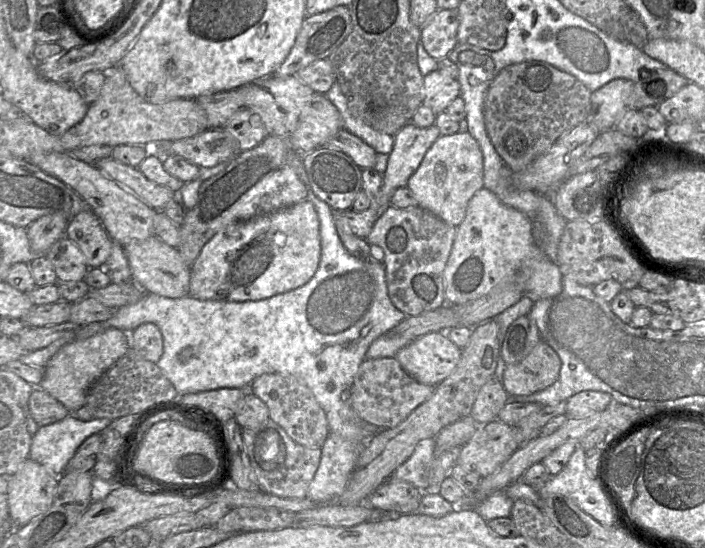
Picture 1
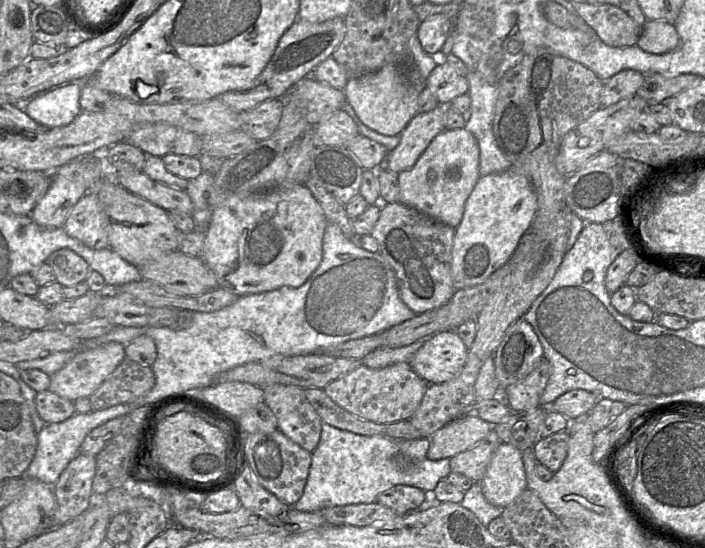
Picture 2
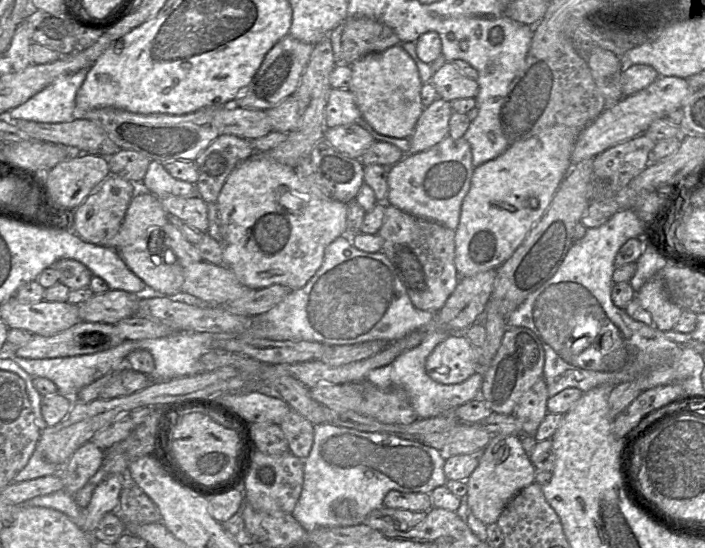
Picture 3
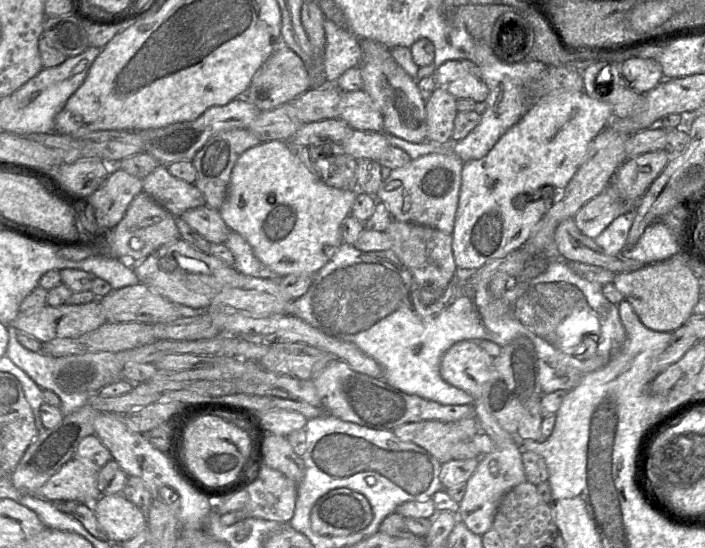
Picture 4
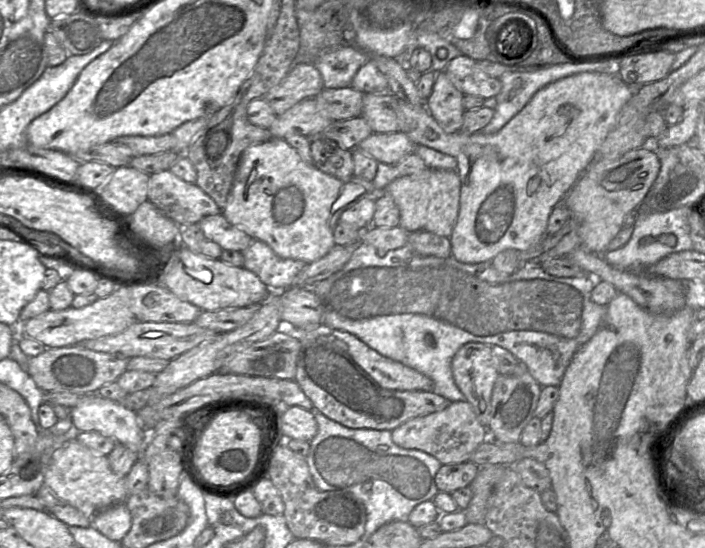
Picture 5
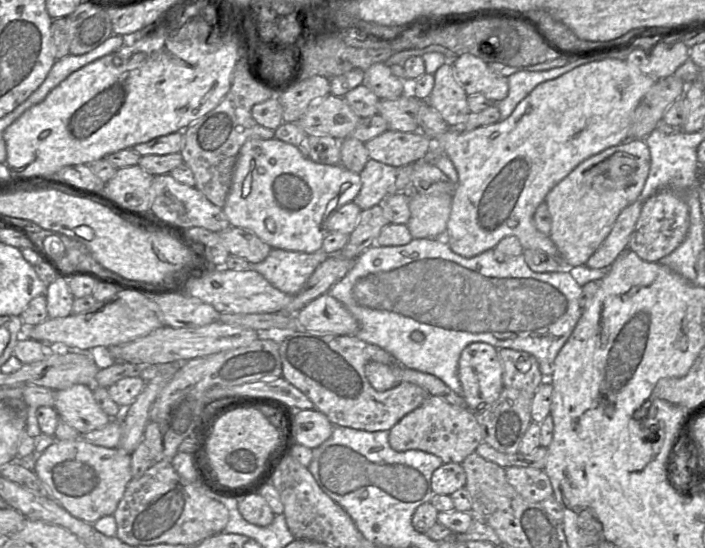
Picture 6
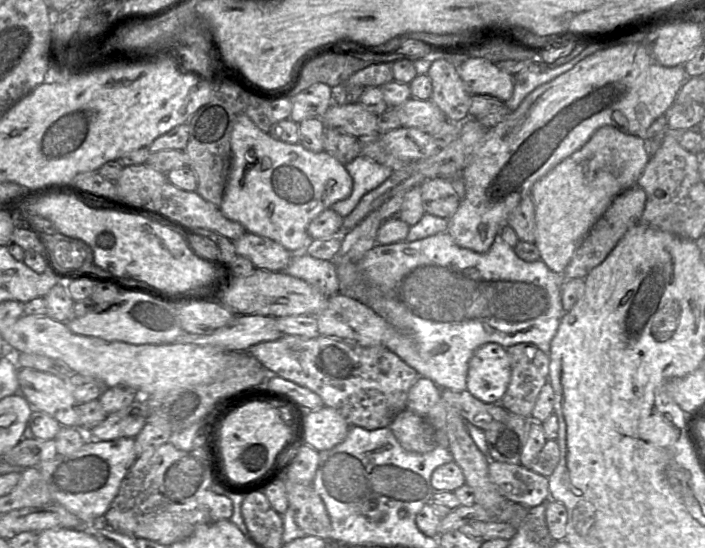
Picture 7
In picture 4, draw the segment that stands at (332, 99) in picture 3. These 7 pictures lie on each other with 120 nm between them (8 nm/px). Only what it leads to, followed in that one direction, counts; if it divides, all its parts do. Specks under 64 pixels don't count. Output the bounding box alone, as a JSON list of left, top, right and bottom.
[339,91,383,132]

